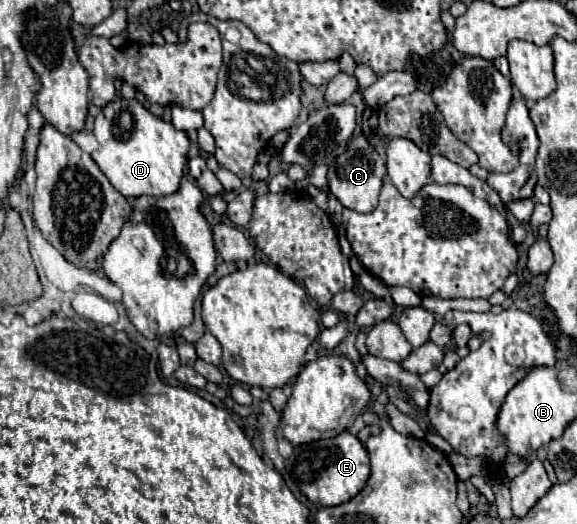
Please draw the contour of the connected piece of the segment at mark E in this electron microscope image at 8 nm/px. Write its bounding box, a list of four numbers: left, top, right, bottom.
[286,433,370,507]

